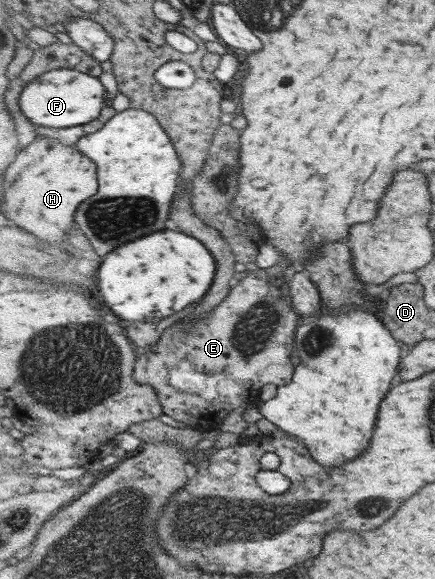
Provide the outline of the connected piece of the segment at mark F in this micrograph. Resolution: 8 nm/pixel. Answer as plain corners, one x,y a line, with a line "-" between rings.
65,68
46,71
34,81
30,81
28,86
24,87
17,105
22,108
24,116
34,122
34,126
38,124
44,128
72,128
96,120
105,106
105,99
106,88
98,77
78,69

